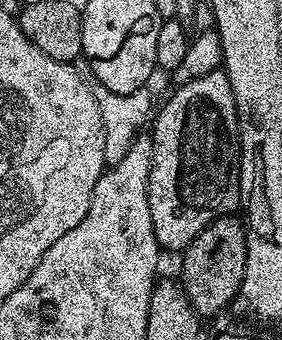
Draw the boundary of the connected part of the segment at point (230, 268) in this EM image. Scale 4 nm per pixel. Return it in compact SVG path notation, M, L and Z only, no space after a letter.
M238 216L217 217L196 235L187 246L183 257L183 279L181 286L200 318L206 319L210 313L219 315L230 306L239 294L245 275L247 258L247 226Z

